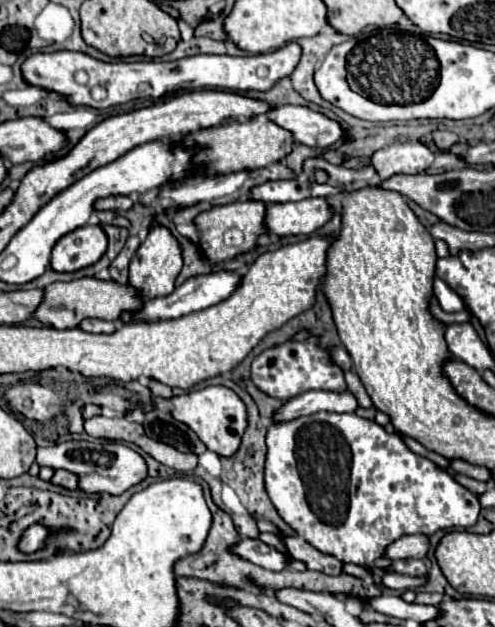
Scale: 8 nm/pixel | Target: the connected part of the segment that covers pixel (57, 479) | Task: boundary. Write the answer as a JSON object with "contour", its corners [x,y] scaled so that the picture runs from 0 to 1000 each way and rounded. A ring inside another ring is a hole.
{"contour":[[[113,750],[109,759],[101,762],[101,769],[113,772],[113,775],[125,775],[125,778],[133,778],[133,781],[154,781],[154,775],[158,775],[158,759],[145,756],[145,753]]]}

